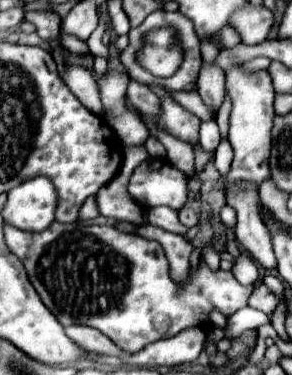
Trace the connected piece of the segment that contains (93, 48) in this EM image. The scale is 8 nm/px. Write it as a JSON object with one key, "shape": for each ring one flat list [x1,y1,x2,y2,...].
{"shape":[[100,16,96,31,90,35,90,39,88,39,86,43,88,43,88,48,93,56,104,57,108,61,110,58,109,48,102,42,102,36,105,29,106,20]]}

